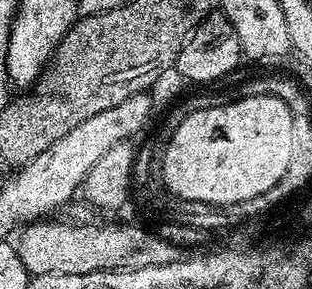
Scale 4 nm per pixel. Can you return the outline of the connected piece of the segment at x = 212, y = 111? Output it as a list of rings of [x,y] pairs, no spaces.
[[[257,95],[232,101],[228,105],[200,109],[181,122],[180,127],[168,135],[166,152],[161,152],[161,186],[170,190],[175,199],[204,201],[217,207],[248,201],[268,193],[288,169],[296,146],[296,120],[293,113],[280,101],[280,97]]]

